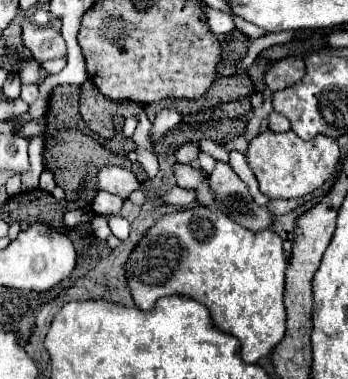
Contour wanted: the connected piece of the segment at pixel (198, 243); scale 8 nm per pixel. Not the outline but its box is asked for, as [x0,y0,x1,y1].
[126,207,286,363]

